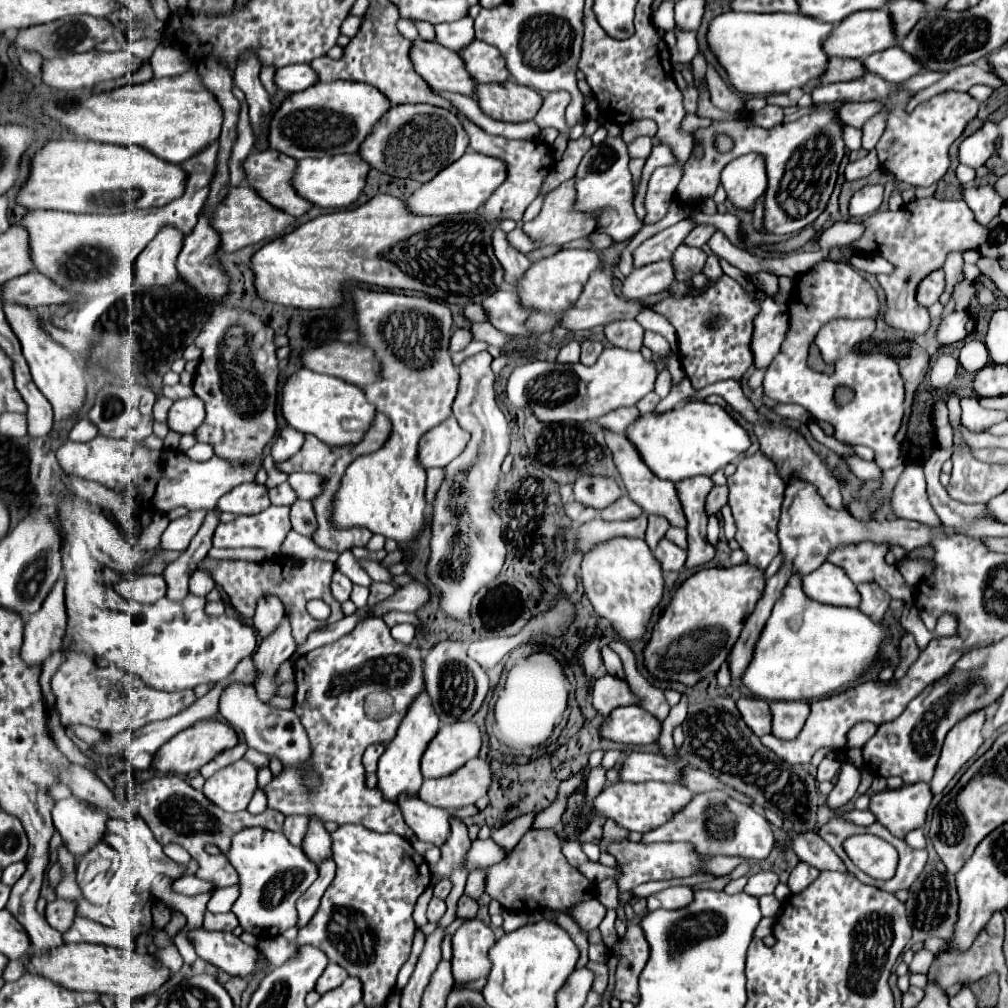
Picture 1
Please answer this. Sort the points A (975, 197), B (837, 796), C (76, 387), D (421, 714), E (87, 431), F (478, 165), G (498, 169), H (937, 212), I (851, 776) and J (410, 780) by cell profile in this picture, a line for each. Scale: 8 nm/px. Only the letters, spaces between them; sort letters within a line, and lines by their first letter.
A
B I
C
D J
E
F G
H

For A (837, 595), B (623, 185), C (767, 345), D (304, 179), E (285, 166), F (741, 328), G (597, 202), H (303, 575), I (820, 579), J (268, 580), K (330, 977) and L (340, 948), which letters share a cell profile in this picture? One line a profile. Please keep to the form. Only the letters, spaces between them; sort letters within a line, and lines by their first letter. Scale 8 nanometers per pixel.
A I
B G
C
D
E
F
H J
K
L

